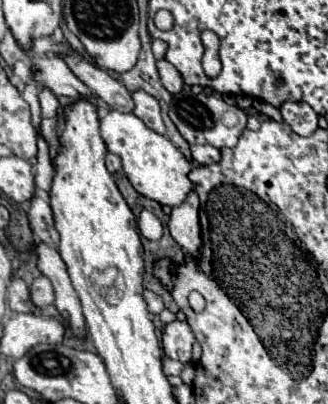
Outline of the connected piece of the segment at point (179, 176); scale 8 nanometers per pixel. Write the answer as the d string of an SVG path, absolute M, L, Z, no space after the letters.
M111 111L101 119L101 137L107 149L121 157L123 171L137 193L169 207L181 205L187 199L187 193L193 189L187 173L193 167L179 151L179 147L175 147L165 135L159 135L153 129L145 127L145 123L133 113Z

